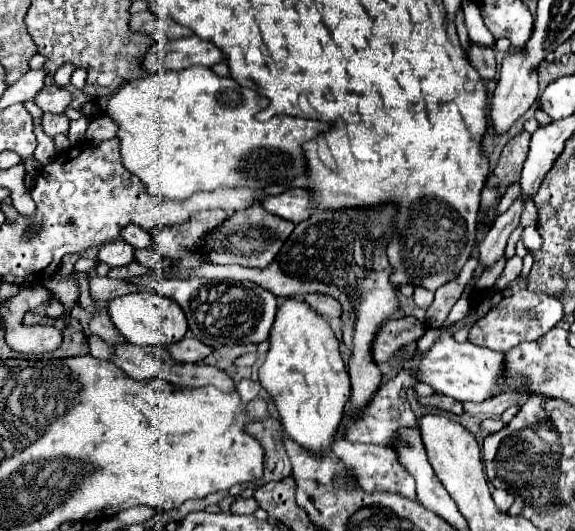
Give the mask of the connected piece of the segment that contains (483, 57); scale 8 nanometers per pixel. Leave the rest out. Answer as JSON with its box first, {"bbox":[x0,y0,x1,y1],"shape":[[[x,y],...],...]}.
{"bbox":[467,42,497,80],"shape":[[[471,42],[467,56],[469,56],[471,64],[477,68],[477,72],[481,74],[483,80],[491,80],[491,78],[495,76],[497,62],[495,62],[495,50],[493,50],[493,48],[477,46],[477,44]]]}

